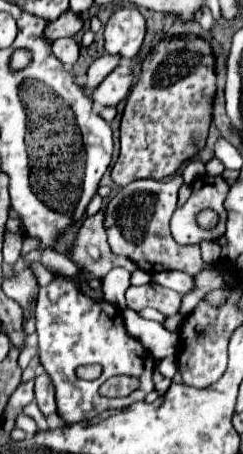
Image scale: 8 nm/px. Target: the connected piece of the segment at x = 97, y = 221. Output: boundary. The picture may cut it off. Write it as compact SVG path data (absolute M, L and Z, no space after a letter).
M113 194L105 198L102 210L96 216L88 216L82 222L82 228L78 232L76 246L72 252L72 260L82 268L82 272L92 274L94 278L104 278L116 266L122 266L128 272L136 270L134 262L130 262L126 256L116 256L106 242L104 213L112 196Z

